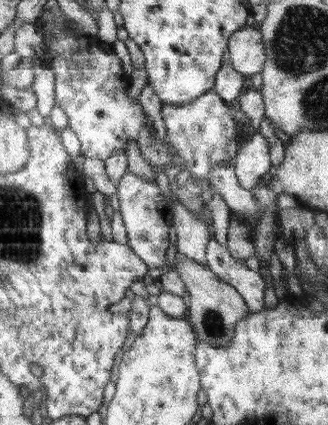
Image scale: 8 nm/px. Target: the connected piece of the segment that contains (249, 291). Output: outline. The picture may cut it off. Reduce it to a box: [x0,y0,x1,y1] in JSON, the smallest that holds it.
[204,238,265,312]

